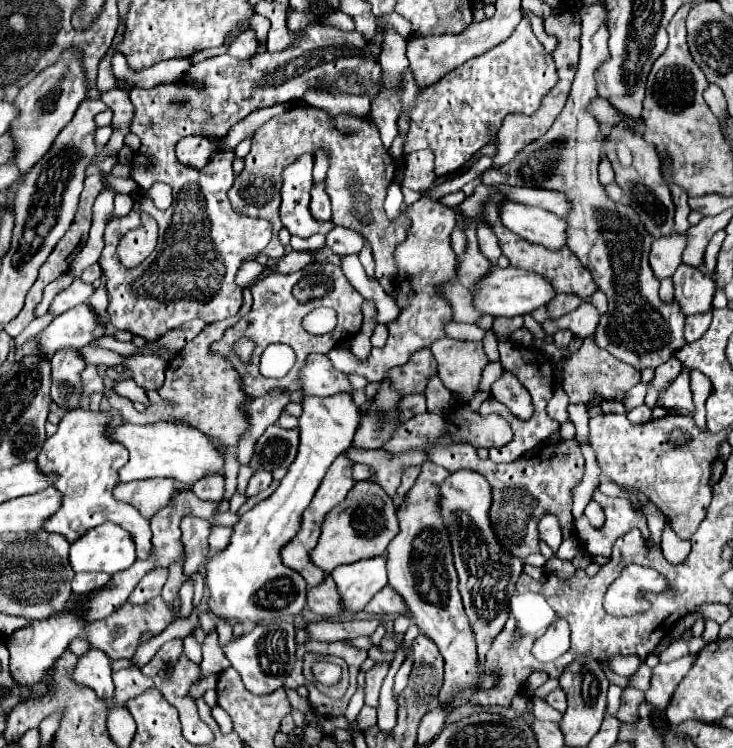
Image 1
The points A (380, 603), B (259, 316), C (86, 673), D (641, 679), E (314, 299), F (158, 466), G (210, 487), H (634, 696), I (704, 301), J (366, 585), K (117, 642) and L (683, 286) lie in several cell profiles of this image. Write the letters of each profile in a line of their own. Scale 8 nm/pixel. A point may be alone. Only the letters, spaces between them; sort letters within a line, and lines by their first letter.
A
B E
C
D
F
G
H
I L
J
K

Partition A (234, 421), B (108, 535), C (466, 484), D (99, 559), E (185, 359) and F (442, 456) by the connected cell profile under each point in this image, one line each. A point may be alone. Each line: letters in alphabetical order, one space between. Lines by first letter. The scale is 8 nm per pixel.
A E
B D
C
F

